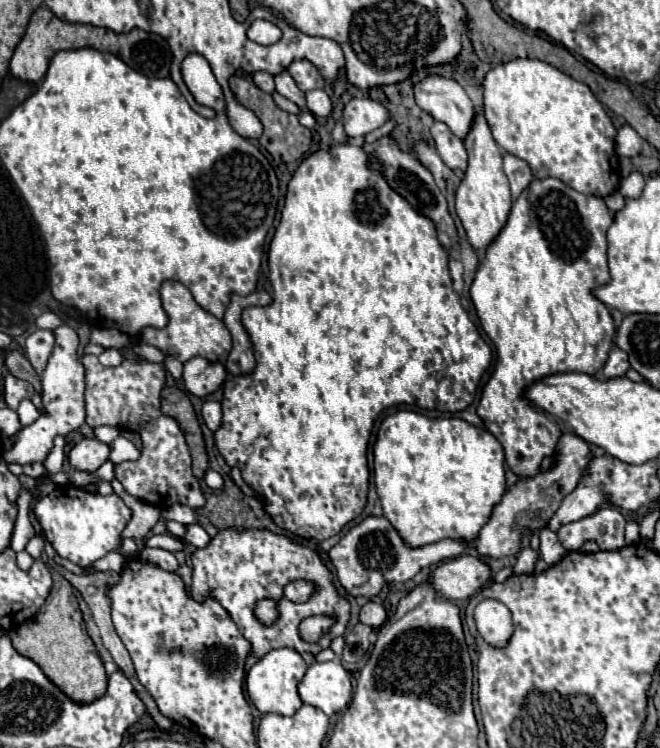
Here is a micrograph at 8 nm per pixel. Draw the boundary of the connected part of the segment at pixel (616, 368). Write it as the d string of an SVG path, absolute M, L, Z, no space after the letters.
M614 346L608 354L608 360L606 360L604 368L602 368L602 374L606 378L616 378L616 376L624 376L628 368L630 368L630 364L628 364L626 352L622 352L618 346Z

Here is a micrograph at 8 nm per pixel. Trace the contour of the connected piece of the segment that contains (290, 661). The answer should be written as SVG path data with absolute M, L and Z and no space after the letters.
M276 648L270 650L266 656L262 656L246 674L246 692L252 700L252 704L262 712L272 712L280 716L294 716L294 712L302 706L302 700L298 696L298 682L306 674L306 662L304 658L292 650L292 648Z

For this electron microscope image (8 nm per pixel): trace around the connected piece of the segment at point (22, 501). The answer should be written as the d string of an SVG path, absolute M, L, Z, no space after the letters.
M22 490L20 498L18 498L18 520L14 526L14 534L12 534L12 550L14 552L22 552L28 544L28 540L32 536L36 536L36 530L32 528L30 520L28 520L28 508L30 508L30 498L32 494L28 490Z

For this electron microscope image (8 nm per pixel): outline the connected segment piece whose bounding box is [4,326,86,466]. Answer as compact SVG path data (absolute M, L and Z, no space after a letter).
M60 326L54 330L56 336L56 346L54 352L48 360L46 370L42 372L42 402L48 414L40 416L34 424L22 428L18 432L18 440L12 446L10 452L4 454L4 458L10 464L30 464L30 462L42 462L50 454L52 440L54 436L62 434L66 436L68 432L80 428L86 418L86 402L84 402L84 390L86 390L86 380L84 380L84 364L78 358L78 334L70 326Z

